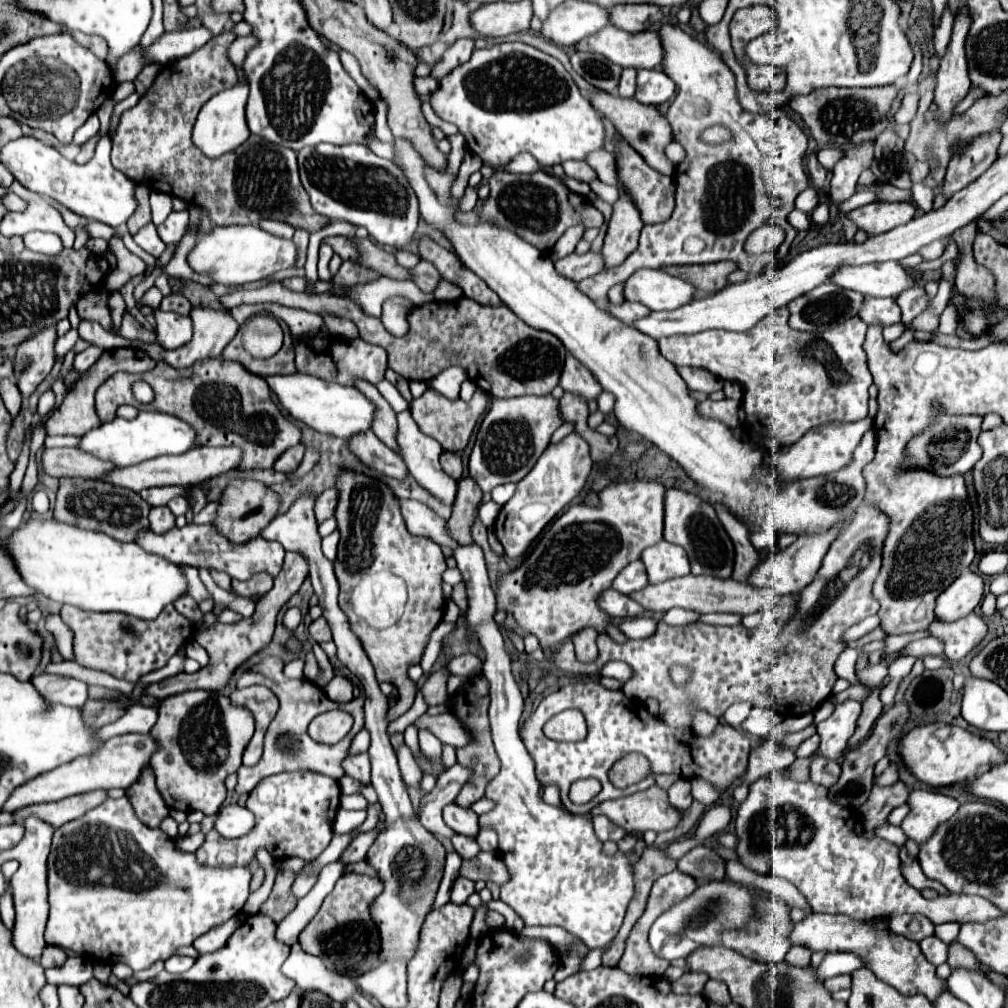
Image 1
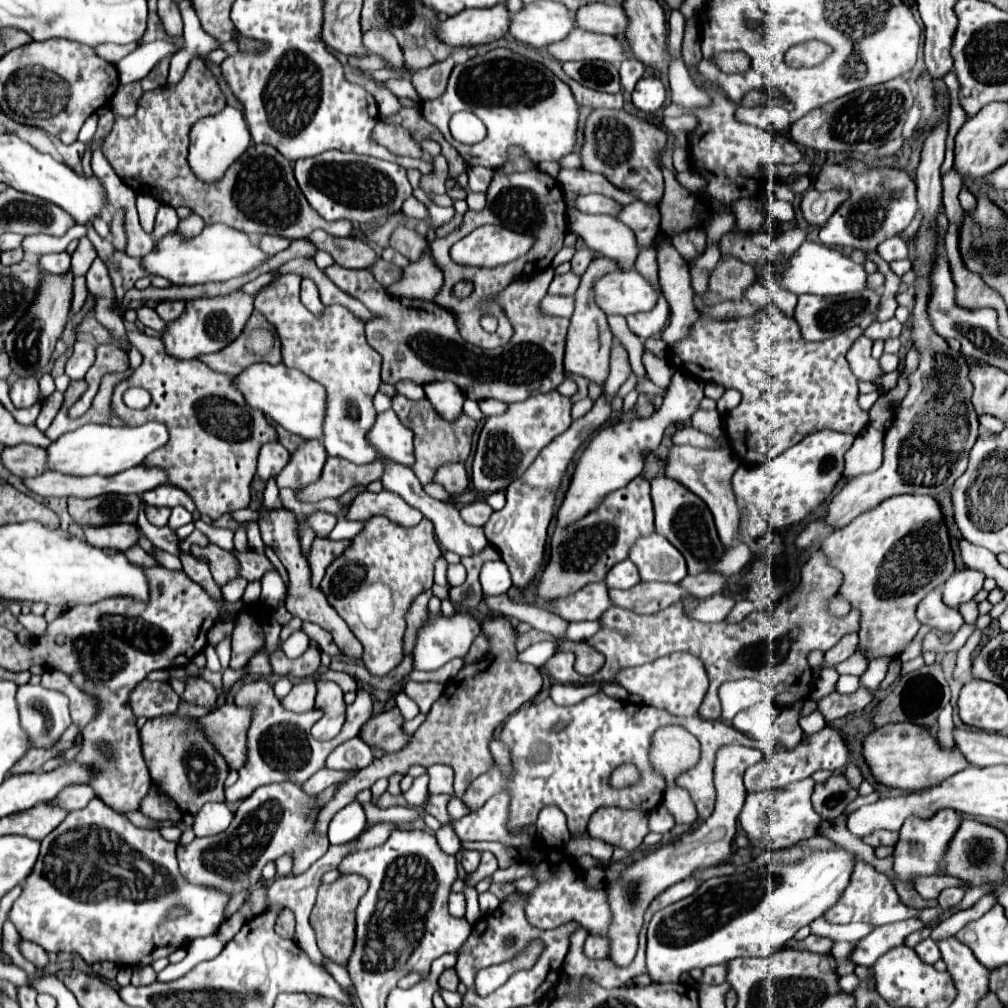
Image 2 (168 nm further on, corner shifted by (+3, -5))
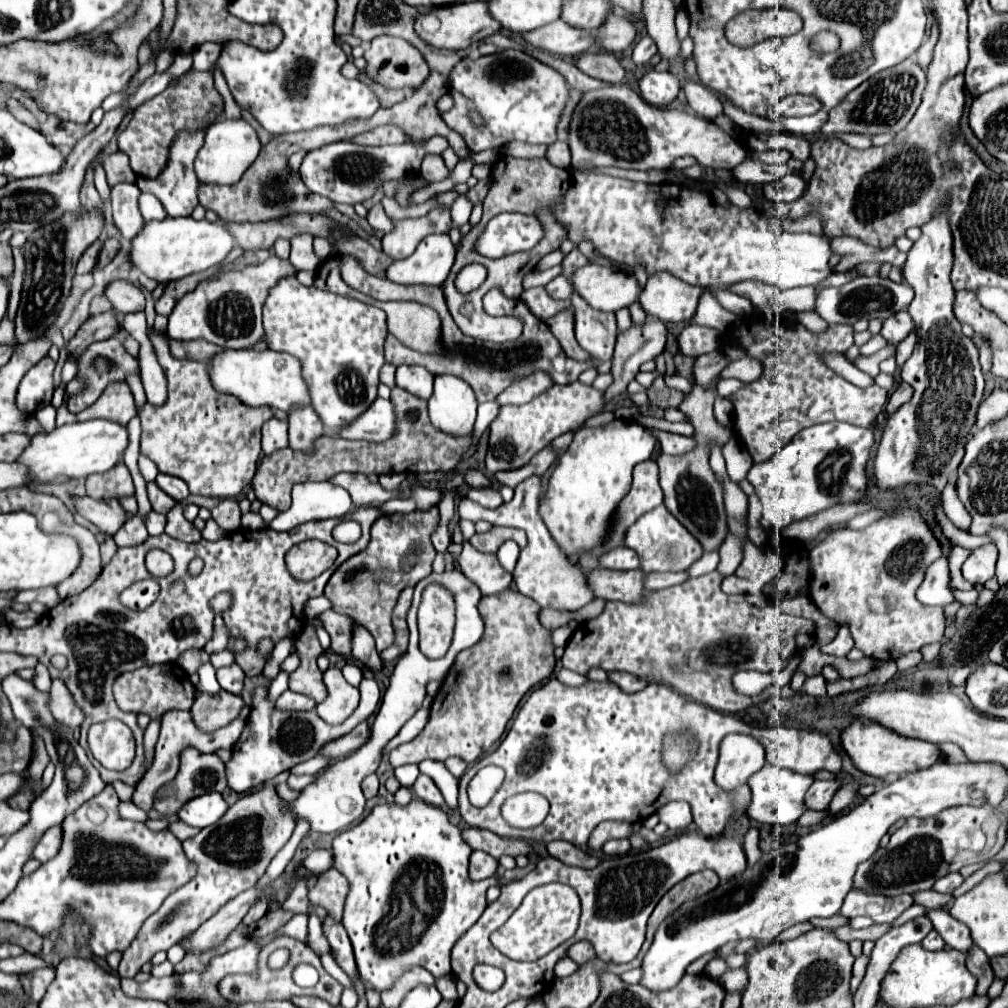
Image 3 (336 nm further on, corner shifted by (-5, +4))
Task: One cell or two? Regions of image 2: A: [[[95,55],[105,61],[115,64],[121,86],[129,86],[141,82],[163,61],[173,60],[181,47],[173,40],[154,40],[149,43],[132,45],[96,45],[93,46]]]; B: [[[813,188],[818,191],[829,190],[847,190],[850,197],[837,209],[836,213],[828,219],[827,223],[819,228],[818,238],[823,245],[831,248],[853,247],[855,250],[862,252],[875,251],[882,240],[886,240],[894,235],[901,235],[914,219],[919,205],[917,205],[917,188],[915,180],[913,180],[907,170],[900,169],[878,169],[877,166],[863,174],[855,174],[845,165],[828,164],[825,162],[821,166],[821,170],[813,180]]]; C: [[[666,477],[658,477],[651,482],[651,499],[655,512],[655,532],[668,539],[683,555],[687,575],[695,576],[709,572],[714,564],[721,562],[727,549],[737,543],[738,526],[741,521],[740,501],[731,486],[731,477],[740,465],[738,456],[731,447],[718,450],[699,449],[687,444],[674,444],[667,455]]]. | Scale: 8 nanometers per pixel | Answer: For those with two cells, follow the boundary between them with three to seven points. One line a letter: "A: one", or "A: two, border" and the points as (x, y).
A: two, border (138, 43), (135, 49), (115, 64)
B: one
C: two, border (667, 476), (669, 475), (679, 482), (707, 506), (719, 539), (726, 549)

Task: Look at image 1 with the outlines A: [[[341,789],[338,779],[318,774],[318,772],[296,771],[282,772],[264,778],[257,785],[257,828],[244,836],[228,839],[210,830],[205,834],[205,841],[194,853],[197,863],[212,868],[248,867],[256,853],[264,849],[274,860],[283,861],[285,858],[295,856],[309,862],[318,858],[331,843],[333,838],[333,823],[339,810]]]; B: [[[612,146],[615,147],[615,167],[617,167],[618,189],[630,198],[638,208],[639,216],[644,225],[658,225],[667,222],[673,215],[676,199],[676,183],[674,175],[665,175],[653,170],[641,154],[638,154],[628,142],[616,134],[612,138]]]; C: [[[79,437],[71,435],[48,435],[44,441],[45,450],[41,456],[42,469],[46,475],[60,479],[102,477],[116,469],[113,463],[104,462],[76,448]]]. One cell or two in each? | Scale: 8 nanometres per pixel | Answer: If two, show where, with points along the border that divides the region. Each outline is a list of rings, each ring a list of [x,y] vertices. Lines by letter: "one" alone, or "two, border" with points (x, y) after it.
A: one
B: one
C: two, border (45, 447), (60, 446), (75, 447)

